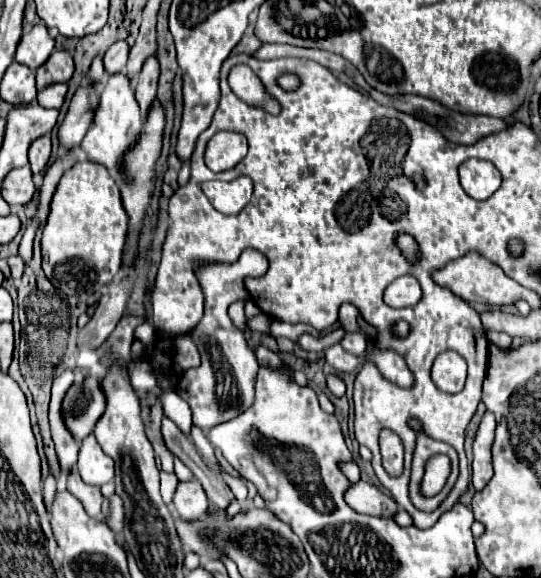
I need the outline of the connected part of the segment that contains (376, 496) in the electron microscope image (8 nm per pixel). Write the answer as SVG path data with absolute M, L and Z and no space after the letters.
M367 481L353 483L345 491L345 503L357 513L367 513L375 517L393 517L397 511L397 503Z

